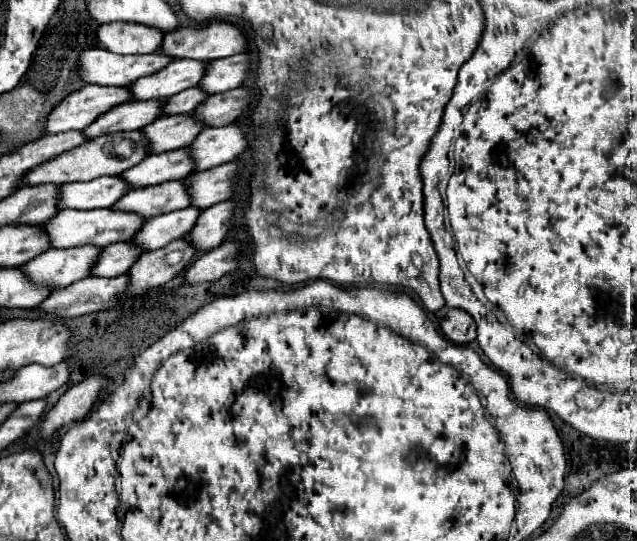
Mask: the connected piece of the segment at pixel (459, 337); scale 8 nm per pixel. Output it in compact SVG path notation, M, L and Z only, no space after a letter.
M442 307L436 311L436 319L440 323L442 333L456 345L466 345L476 339L476 323L468 313L460 309L448 309Z

